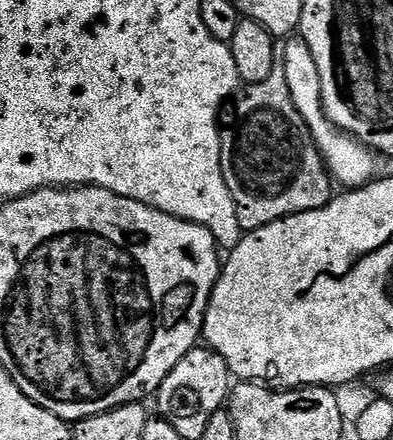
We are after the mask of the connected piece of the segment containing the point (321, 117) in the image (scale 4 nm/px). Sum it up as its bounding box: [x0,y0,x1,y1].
[281,34,377,190]

